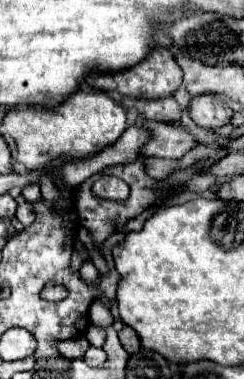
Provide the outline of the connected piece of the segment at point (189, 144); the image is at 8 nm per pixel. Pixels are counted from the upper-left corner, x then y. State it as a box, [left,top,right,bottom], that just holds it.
[141,121,197,159]

